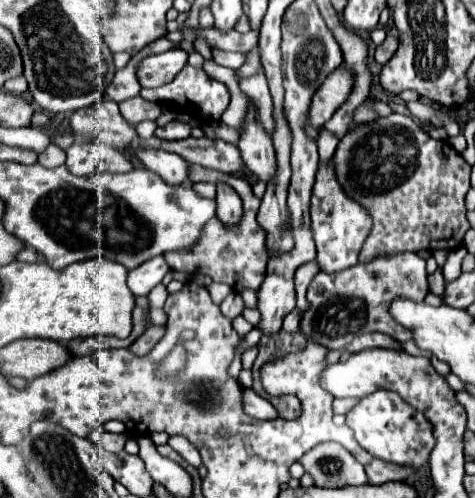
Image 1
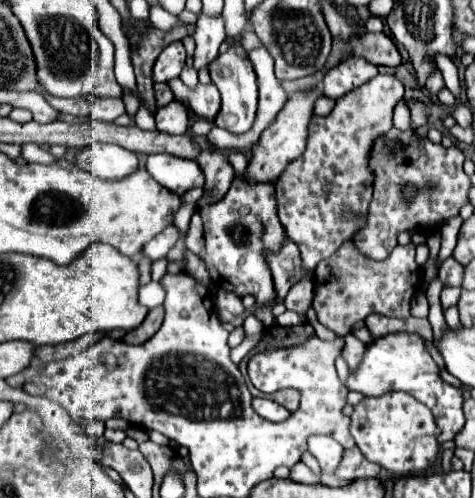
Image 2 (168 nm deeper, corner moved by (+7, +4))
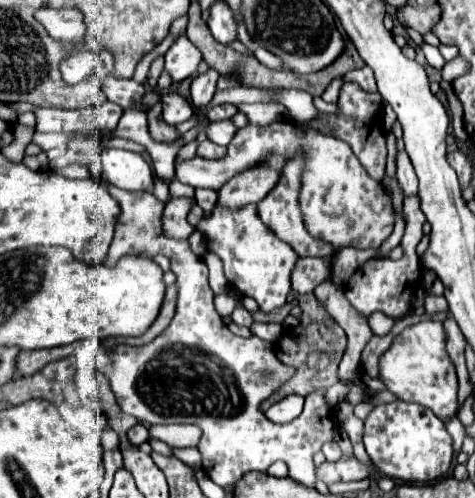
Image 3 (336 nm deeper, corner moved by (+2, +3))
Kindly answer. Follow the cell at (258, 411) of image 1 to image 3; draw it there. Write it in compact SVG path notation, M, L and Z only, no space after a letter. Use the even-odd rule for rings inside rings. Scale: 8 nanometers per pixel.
M290 395L278 403L274 403L272 407L266 409L266 417L274 423L290 423L294 421L300 413L302 413L302 407L304 407L304 397L300 395Z

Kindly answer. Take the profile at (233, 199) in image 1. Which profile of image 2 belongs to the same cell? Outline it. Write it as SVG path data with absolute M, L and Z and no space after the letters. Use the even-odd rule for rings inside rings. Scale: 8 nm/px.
M203 148L203 152L197 156L197 164L205 172L205 192L197 204L205 206L221 200L235 178L235 170L229 164L227 156L213 148Z

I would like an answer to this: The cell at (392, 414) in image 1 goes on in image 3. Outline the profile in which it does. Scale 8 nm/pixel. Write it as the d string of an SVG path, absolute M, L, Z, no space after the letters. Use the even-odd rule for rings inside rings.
M408 401L384 403L370 411L364 421L364 447L384 475L400 481L434 481L448 473L454 457L444 423L430 409Z

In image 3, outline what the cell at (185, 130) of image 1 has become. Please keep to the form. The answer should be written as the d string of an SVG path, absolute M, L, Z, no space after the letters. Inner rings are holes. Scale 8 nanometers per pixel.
M164 93L162 95L162 105L164 105L164 121L168 125L180 125L184 121L188 121L194 111L192 111L192 105L180 97L178 93Z

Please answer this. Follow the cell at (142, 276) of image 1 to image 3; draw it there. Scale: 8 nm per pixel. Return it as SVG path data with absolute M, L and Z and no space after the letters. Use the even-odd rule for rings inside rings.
M186 197L170 199L166 203L164 213L162 213L162 227L164 227L166 237L170 237L170 239L188 239L190 237L194 227L186 221L186 215L188 215L192 203L194 203L194 199L186 199Z

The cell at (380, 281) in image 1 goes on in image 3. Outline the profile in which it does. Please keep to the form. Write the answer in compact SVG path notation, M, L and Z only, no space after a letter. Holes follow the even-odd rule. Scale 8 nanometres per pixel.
M418 195L404 199L402 211L406 217L406 233L404 233L404 241L402 241L404 255L396 261L390 257L370 259L364 265L360 265L358 271L348 279L348 289L344 295L350 301L350 305L364 317L370 317L374 311L382 311L388 317L404 317L410 311L410 305L412 305L412 299L414 299L414 293L418 287L416 277L422 275L422 265L420 265L420 257L416 255L416 245L422 239L422 225L426 221L426 217L420 211Z

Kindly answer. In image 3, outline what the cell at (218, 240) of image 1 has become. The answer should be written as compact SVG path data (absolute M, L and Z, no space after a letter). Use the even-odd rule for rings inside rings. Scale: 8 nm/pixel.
M216 205L208 217L202 217L196 231L206 239L208 251L222 259L228 283L242 295L252 297L260 311L270 313L286 305L286 297L290 293L290 271L298 255L288 243L270 233L270 227L258 217L258 205L244 205L242 209Z

